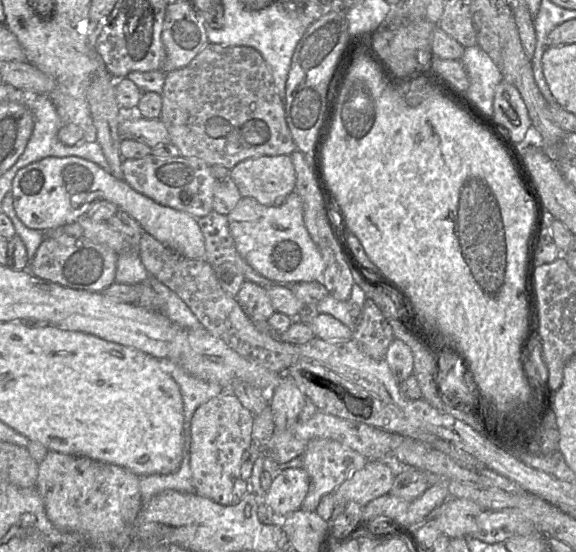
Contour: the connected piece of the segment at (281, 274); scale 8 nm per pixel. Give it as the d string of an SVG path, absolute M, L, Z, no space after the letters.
M293 191L279 207L265 206L254 198L242 197L227 215L228 227L240 256L261 276L284 285L299 282L321 281L325 264L320 251L311 239L303 220L303 204Z

